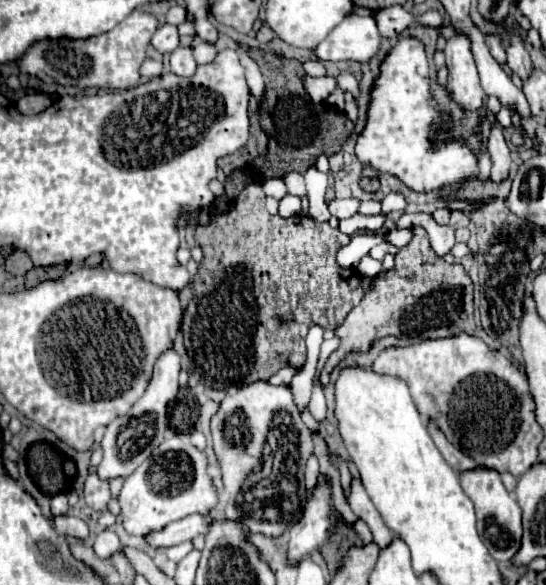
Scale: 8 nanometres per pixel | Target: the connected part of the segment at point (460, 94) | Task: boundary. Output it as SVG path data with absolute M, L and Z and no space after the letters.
M456 32L448 38L444 52L448 66L448 92L466 110L478 110L484 100L484 90L480 88L470 36Z

